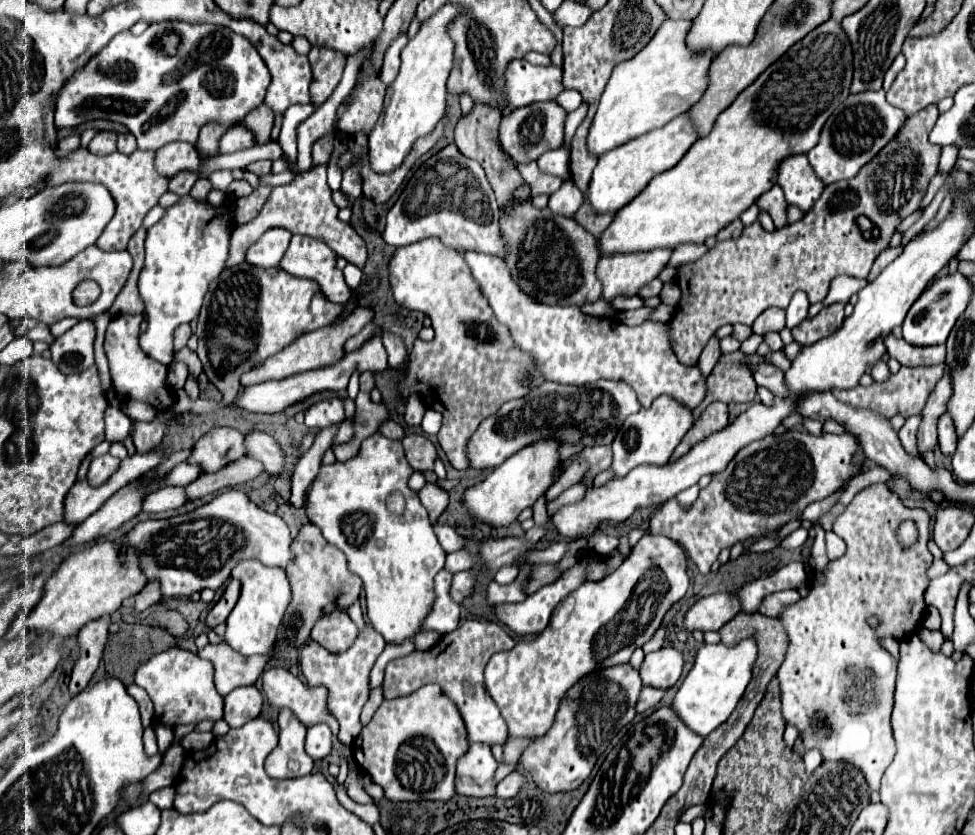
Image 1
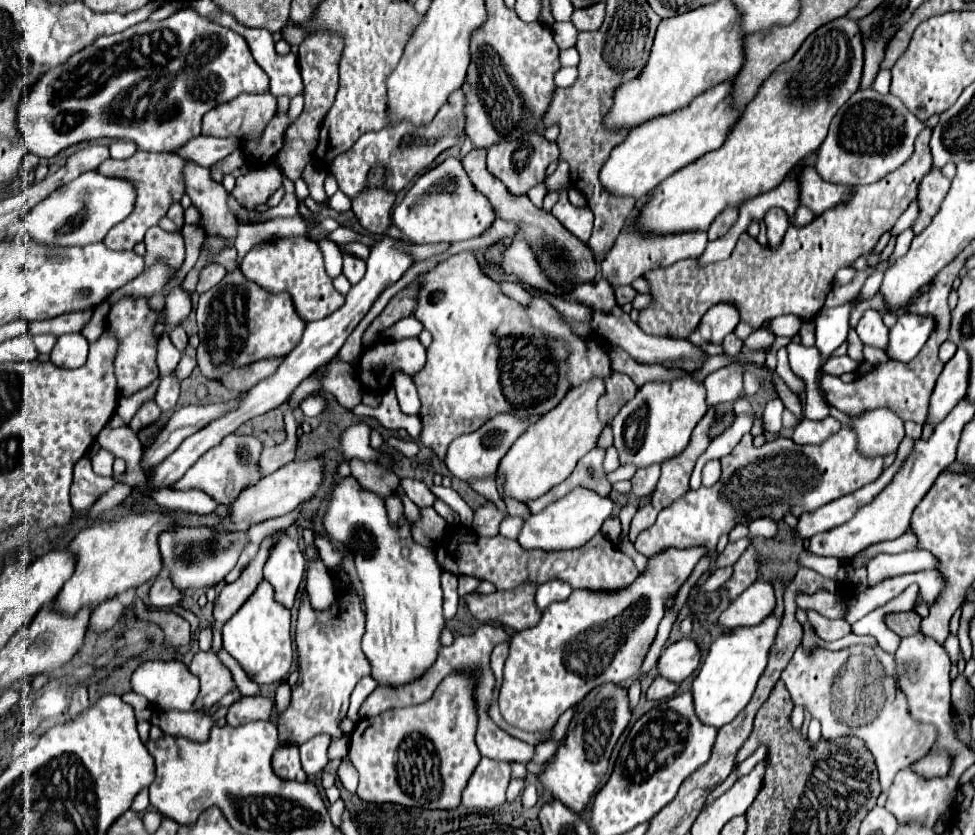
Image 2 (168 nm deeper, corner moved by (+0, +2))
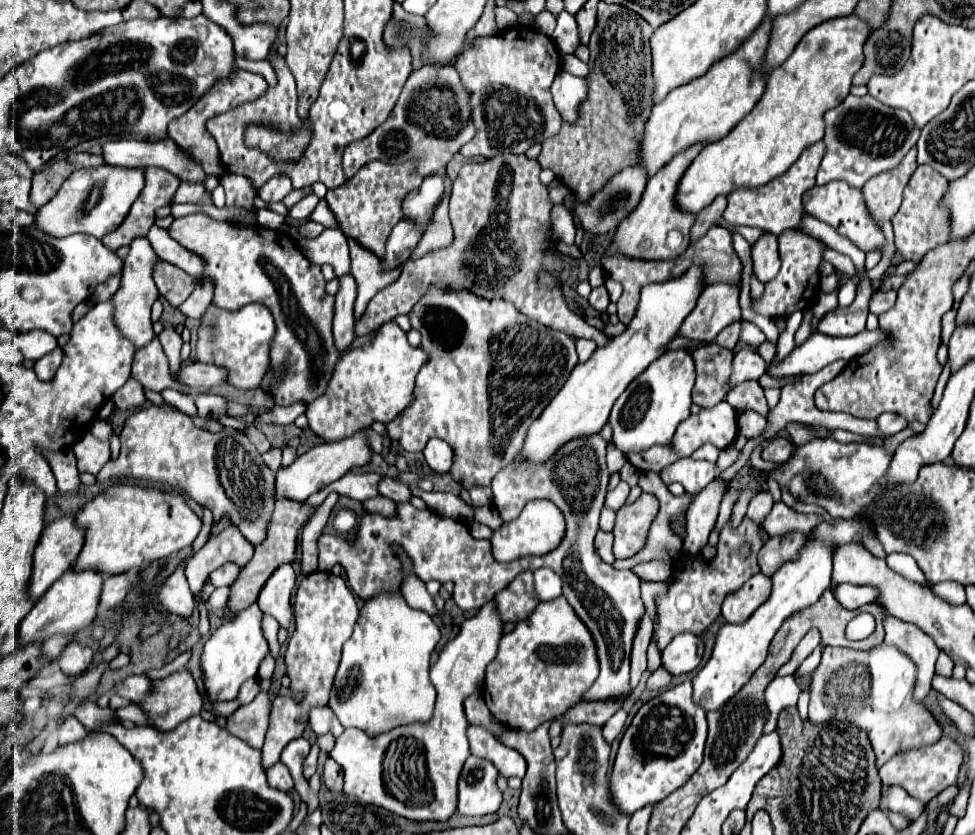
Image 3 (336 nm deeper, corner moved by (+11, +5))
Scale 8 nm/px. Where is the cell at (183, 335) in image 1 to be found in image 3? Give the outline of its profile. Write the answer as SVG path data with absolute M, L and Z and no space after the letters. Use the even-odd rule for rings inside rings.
M166 327L166 329L158 335L158 339L160 339L162 347L164 347L164 353L166 353L168 361L170 361L170 371L176 373L176 371L180 369L180 363L182 363L182 359L180 359L182 337L176 333L174 327Z

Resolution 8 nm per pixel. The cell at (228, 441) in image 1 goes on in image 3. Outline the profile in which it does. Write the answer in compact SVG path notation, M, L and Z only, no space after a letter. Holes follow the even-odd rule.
M150 405L126 419L120 439L120 455L96 475L100 483L130 475L136 481L168 483L184 489L198 505L212 509L214 523L228 517L252 545L262 543L274 511L274 473L244 433L234 429L210 433L197 429L188 415L174 411L170 405Z

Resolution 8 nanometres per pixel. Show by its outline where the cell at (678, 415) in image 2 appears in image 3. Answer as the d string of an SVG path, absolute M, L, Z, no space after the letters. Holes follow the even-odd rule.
M666 351L644 373L640 373L626 391L616 399L610 425L614 431L614 445L622 453L638 453L654 445L668 445L680 421L690 417L692 387L694 387L694 363L690 351ZM644 393L648 393L648 405L644 409Z

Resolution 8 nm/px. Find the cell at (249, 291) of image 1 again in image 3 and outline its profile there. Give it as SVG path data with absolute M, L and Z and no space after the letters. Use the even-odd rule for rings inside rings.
M250 303L240 311L224 311L210 305L200 323L196 357L200 363L224 367L230 373L230 385L236 389L256 389L268 371L268 349L274 331L272 313L260 303Z

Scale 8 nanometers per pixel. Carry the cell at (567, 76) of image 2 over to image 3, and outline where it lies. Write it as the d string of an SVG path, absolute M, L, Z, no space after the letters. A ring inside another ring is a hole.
M560 71L552 83L552 95L562 121L574 125L580 113L580 105L588 97L588 81L574 77L568 71Z

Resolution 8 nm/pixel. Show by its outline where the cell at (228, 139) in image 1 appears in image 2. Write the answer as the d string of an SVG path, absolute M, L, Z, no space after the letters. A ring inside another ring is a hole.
M197 136L185 146L181 146L175 154L183 160L193 160L199 166L213 166L217 160L225 158L239 146L239 138L215 138L215 136Z

